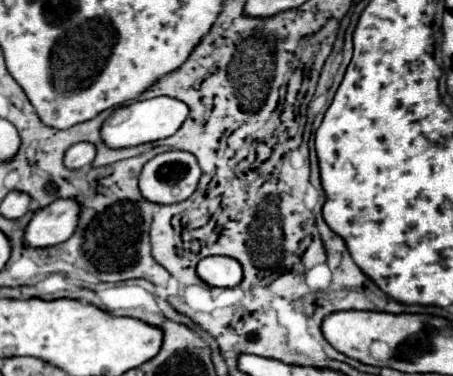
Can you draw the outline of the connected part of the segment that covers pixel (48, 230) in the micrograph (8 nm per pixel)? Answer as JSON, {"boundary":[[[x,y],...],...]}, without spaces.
{"boundary":[[[58,198],[30,220],[24,240],[32,248],[46,248],[66,242],[78,226],[80,204],[74,198]]]}

